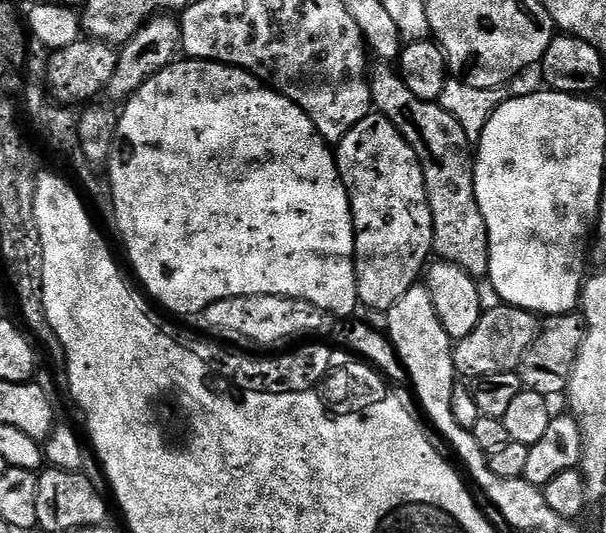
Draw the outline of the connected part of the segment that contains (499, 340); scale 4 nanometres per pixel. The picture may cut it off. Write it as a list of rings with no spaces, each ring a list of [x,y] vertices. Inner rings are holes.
[[[497,304],[487,309],[476,324],[476,328],[472,328],[472,332],[468,332],[468,336],[457,339],[453,343],[454,352],[454,368],[459,375],[464,376],[463,379],[469,380],[476,376],[492,376],[495,372],[514,372],[517,371],[518,365],[522,363],[524,352],[532,345],[534,338],[538,335],[540,322],[535,315],[528,310],[521,310],[515,306],[507,306],[505,304]]]

